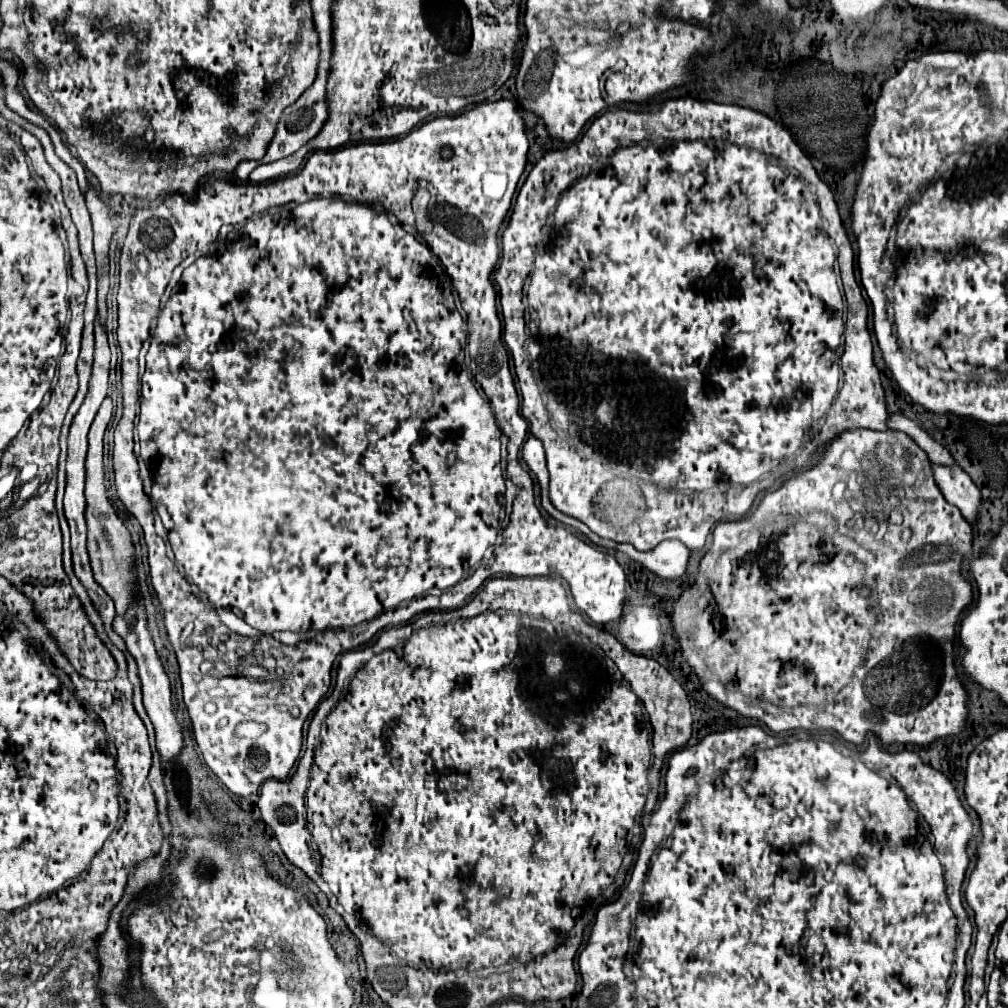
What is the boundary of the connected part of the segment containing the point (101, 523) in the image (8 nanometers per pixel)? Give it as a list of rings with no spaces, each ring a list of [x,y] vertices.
[[[106,396],[92,426],[88,432],[88,456],[86,456],[86,526],[88,526],[88,554],[92,562],[92,572],[96,582],[106,590],[106,594],[114,600],[116,612],[124,616],[124,612],[136,602],[140,594],[138,592],[138,576],[134,572],[136,568],[136,552],[132,544],[132,536],[128,528],[122,524],[122,520],[116,516],[108,496],[106,496],[106,486],[104,486],[104,470],[102,470],[102,438],[106,432],[106,426],[112,418],[112,398]]]

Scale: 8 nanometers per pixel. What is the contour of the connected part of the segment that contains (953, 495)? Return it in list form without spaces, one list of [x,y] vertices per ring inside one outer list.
[[[932,464],[932,468],[934,468],[934,476],[946,500],[954,504],[970,524],[974,524],[974,520],[978,518],[980,506],[982,506],[982,496],[976,484],[958,466],[942,468],[942,466]]]

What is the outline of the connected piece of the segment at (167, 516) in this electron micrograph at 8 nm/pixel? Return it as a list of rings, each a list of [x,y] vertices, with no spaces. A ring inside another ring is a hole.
[[[498,100],[498,102],[488,102],[488,104],[480,104],[480,106],[476,106],[476,108],[470,108],[470,110],[464,110],[464,112],[462,112],[462,114],[458,114],[458,116],[456,116],[456,114],[454,114],[454,116],[438,116],[438,118],[432,118],[432,120],[428,120],[428,122],[424,122],[424,124],[422,124],[422,126],[418,126],[418,128],[414,128],[414,130],[410,130],[410,132],[408,132],[408,134],[406,134],[406,136],[402,136],[402,138],[398,138],[398,140],[392,140],[392,142],[376,142],[376,144],[374,144],[374,142],[366,142],[366,144],[358,144],[358,146],[350,146],[350,148],[342,148],[342,150],[334,150],[334,152],[332,152],[332,150],[328,150],[328,152],[326,152],[326,150],[316,150],[316,152],[314,152],[314,154],[312,154],[312,156],[310,156],[310,158],[308,158],[308,162],[306,162],[306,164],[304,164],[304,168],[302,168],[302,170],[300,170],[300,172],[298,172],[298,174],[294,174],[294,176],[286,176],[286,178],[280,178],[280,180],[274,180],[274,182],[270,182],[270,184],[232,184],[232,182],[226,182],[226,180],[216,180],[216,178],[212,178],[212,180],[208,180],[208,182],[204,182],[204,184],[202,184],[202,186],[200,186],[200,188],[198,188],[198,190],[196,190],[196,196],[194,196],[194,198],[190,198],[190,196],[186,196],[186,194],[172,194],[172,196],[168,196],[168,198],[166,198],[166,200],[162,200],[162,202],[160,202],[160,204],[158,204],[158,206],[154,206],[154,208],[148,208],[148,210],[142,210],[142,212],[140,212],[140,210],[136,210],[136,214],[134,214],[134,216],[132,216],[132,222],[130,222],[130,230],[128,230],[128,236],[126,236],[126,240],[124,240],[124,246],[122,246],[122,256],[120,256],[120,288],[118,288],[118,332],[116,332],[116,340],[118,340],[118,346],[120,346],[120,352],[121,352],[121,354],[122,354],[122,357],[121,357],[121,370],[122,370],[122,381],[121,381],[121,382],[122,382],[122,404],[124,404],[124,414],[122,414],[122,418],[120,418],[120,422],[118,422],[118,426],[116,426],[116,430],[114,430],[114,452],[112,452],[112,464],[114,464],[114,486],[116,486],[116,496],[118,496],[118,500],[120,500],[120,502],[122,502],[122,504],[124,504],[124,506],[126,506],[126,510],[128,510],[128,512],[130,512],[130,514],[132,514],[132,516],[134,516],[134,518],[136,518],[136,520],[138,520],[138,522],[140,522],[140,526],[142,526],[142,530],[144,530],[144,538],[146,538],[146,544],[148,544],[148,562],[150,562],[150,576],[152,576],[152,586],[154,586],[154,590],[156,590],[156,594],[158,594],[158,600],[160,600],[160,604],[162,604],[162,608],[164,608],[164,624],[166,624],[166,630],[168,630],[168,636],[170,636],[170,642],[172,642],[172,646],[174,646],[174,650],[176,650],[176,656],[178,656],[178,664],[180,664],[180,680],[182,680],[182,688],[184,688],[184,704],[186,704],[186,708],[188,708],[188,714],[190,714],[190,718],[192,718],[192,726],[194,726],[194,736],[196,736],[196,742],[198,742],[198,748],[200,748],[200,752],[202,752],[202,756],[204,756],[204,762],[206,762],[206,766],[208,766],[208,768],[210,768],[210,770],[212,770],[212,772],[214,772],[214,774],[216,774],[216,776],[218,776],[218,778],[220,778],[220,780],[222,780],[222,782],[224,782],[224,784],[226,784],[226,788],[228,788],[228,790],[230,790],[230,792],[232,792],[232,794],[234,794],[234,796],[236,796],[236,798],[238,798],[238,800],[239,800],[239,805],[240,805],[240,807],[242,807],[242,808],[243,808],[243,810],[246,810],[246,811],[247,811],[247,812],[250,812],[250,813],[251,813],[251,814],[252,814],[252,816],[254,816],[254,820],[256,820],[256,821],[260,821],[260,820],[261,820],[261,816],[260,816],[260,813],[259,813],[259,810],[258,810],[258,809],[257,809],[257,805],[256,805],[256,804],[257,804],[257,801],[258,801],[258,799],[259,799],[259,797],[260,797],[260,790],[261,790],[261,787],[260,787],[260,786],[262,786],[262,782],[266,782],[266,780],[270,780],[270,778],[274,778],[274,780],[286,780],[286,776],[288,776],[288,774],[290,774],[290,770],[292,770],[292,766],[294,766],[294,762],[296,762],[296,758],[298,758],[298,754],[300,754],[300,748],[302,748],[302,726],[304,726],[304,722],[306,722],[306,718],[308,718],[308,716],[310,716],[310,712],[312,712],[312,710],[314,710],[314,708],[316,708],[316,706],[318,706],[318,702],[320,702],[320,700],[322,700],[322,698],[324,698],[324,694],[326,694],[326,692],[328,692],[328,688],[330,688],[330,670],[332,670],[332,664],[334,664],[334,660],[336,660],[336,656],[338,656],[338,654],[344,654],[344,652],[348,652],[348,650],[354,650],[354,648],[360,648],[360,646],[364,646],[364,644],[368,644],[368,642],[370,642],[370,640],[372,640],[372,636],[374,636],[374,634],[376,634],[376,632],[380,632],[380,630],[384,630],[384,628],[386,628],[386,626],[396,626],[396,624],[404,624],[404,622],[408,622],[408,620],[410,620],[410,618],[414,618],[414,616],[416,616],[416,614],[422,614],[422,612],[426,612],[426,610],[454,610],[454,608],[460,608],[460,606],[464,606],[464,602],[466,602],[466,598],[468,598],[468,596],[470,596],[470,594],[474,594],[474,590],[476,590],[476,588],[478,588],[478,586],[480,586],[480,584],[482,584],[482,582],[484,582],[484,580],[486,580],[486,578],[490,578],[490,576],[492,576],[492,574],[496,574],[496,572],[502,572],[502,574],[512,574],[512,576],[550,576],[550,574],[556,574],[556,576],[562,576],[562,578],[564,578],[564,580],[566,580],[566,582],[568,582],[568,584],[570,584],[570,590],[572,590],[572,596],[574,596],[574,602],[576,602],[576,606],[578,606],[578,609],[579,609],[579,610],[580,610],[580,611],[581,611],[581,612],[582,612],[582,614],[583,614],[583,615],[585,615],[585,616],[586,616],[586,617],[587,617],[587,618],[588,618],[588,619],[589,619],[589,620],[590,620],[590,621],[591,621],[591,622],[596,622],[596,624],[604,624],[604,622],[610,622],[610,620],[616,620],[616,618],[620,618],[620,614],[622,614],[622,602],[624,602],[624,588],[626,588],[626,574],[624,574],[624,570],[622,570],[622,566],[620,566],[620,564],[618,564],[618,562],[616,562],[616,558],[614,558],[614,556],[608,556],[608,554],[600,554],[600,552],[598,552],[598,550],[596,550],[596,548],[594,548],[594,546],[590,546],[590,544],[588,544],[588,542],[584,542],[584,540],[580,540],[580,538],[578,538],[578,536],[576,536],[576,534],[572,534],[572,532],[570,532],[570,530],[566,530],[566,528],[564,528],[564,526],[552,526],[552,524],[548,524],[548,522],[546,522],[546,520],[544,520],[544,516],[542,516],[542,514],[540,514],[540,510],[538,510],[538,508],[536,508],[536,504],[534,504],[534,484],[532,484],[532,478],[530,478],[530,474],[528,474],[528,472],[526,472],[526,470],[524,470],[524,468],[522,468],[522,466],[520,466],[520,460],[518,460],[518,454],[520,454],[520,448],[522,448],[522,442],[524,442],[524,438],[526,438],[526,430],[528,430],[528,424],[526,424],[526,420],[524,420],[524,418],[522,418],[522,416],[520,416],[520,412],[518,412],[518,410],[520,410],[520,400],[518,400],[518,394],[516,394],[516,386],[514,386],[514,378],[512,378],[512,374],[510,374],[510,366],[508,366],[508,352],[506,352],[506,346],[504,346],[504,340],[502,340],[502,324],[500,324],[500,318],[498,318],[498,310],[496,310],[496,288],[494,288],[494,284],[492,284],[492,280],[490,280],[490,276],[492,276],[492,270],[494,270],[494,266],[496,266],[496,262],[497,262],[497,260],[498,260],[498,258],[499,258],[499,256],[500,256],[500,248],[498,248],[498,236],[496,236],[496,234],[498,234],[498,230],[500,230],[500,226],[502,226],[502,222],[504,222],[504,218],[506,218],[506,214],[508,214],[508,210],[510,210],[510,202],[512,202],[512,194],[514,194],[514,190],[516,190],[516,184],[518,184],[518,178],[520,178],[520,176],[522,176],[522,172],[524,172],[524,166],[526,166],[526,152],[528,152],[528,138],[526,138],[526,130],[524,130],[524,120],[522,120],[522,118],[520,118],[520,114],[518,114],[518,110],[516,110],[516,106],[514,106],[514,102],[510,102],[510,100]],[[486,172],[500,172],[500,174],[506,174],[506,176],[508,176],[508,188],[506,188],[506,192],[504,192],[504,196],[502,196],[502,200],[488,200],[488,198],[484,198],[484,194],[482,194],[482,176],[484,176],[484,174],[486,174]],[[416,188],[426,188],[426,190],[428,190],[428,192],[430,192],[430,196],[438,196],[438,200],[434,200],[434,202],[436,202],[436,204],[438,204],[438,202],[440,202],[440,208],[454,208],[454,206],[456,206],[456,208],[454,208],[454,216],[434,216],[434,218],[432,218],[432,222],[434,222],[434,230],[432,230],[432,232],[430,232],[430,234],[424,234],[424,240],[426,240],[426,244],[428,244],[428,246],[430,246],[430,248],[428,248],[428,246],[426,246],[426,244],[422,244],[422,242],[418,242],[418,240],[416,240],[416,236],[414,236],[414,234],[410,234],[410,232],[406,232],[406,230],[404,230],[404,228],[402,228],[402,224],[408,224],[408,220],[406,220],[406,214],[402,214],[402,212],[408,212],[408,214],[410,214],[410,212],[412,212],[412,206],[410,206],[410,202],[412,202],[412,196],[414,196],[414,192],[416,192]],[[452,198],[466,198],[466,200],[462,200],[462,204],[454,204],[454,206],[448,206],[448,204],[450,204],[450,202],[452,202]],[[372,204],[380,204],[380,206],[382,206],[382,208],[384,208],[384,210],[388,210],[388,212],[392,212],[392,214],[396,214],[396,216],[398,216],[398,220],[400,220],[400,224],[392,224],[392,222],[390,222],[390,220],[388,220],[388,216],[386,216],[386,212],[378,212],[378,210],[374,210],[374,206],[372,206]],[[254,212],[260,212],[260,214],[262,214],[262,216],[260,216],[260,218],[252,218],[252,214],[254,214]],[[224,224],[230,224],[230,226],[236,226],[236,224],[238,224],[238,226],[240,226],[240,224],[242,224],[242,226],[240,226],[240,228],[236,228],[236,230],[230,230],[230,232],[228,232],[228,236],[226,236],[226,240],[218,240],[218,242],[214,242],[214,240],[216,240],[216,236],[218,236],[218,232],[220,232],[220,228],[222,228],[222,226],[224,226]],[[190,254],[194,254],[194,256],[196,256],[196,260],[194,260],[194,262],[192,262],[192,264],[190,264],[190,266],[188,266],[188,268],[186,268],[186,270],[184,270],[184,272],[182,272],[182,278],[180,278],[180,282],[178,282],[178,286],[174,286],[174,288],[172,288],[172,296],[170,296],[170,298],[168,298],[168,302],[166,302],[166,304],[164,304],[164,308],[162,308],[162,310],[160,310],[160,314],[158,314],[158,308],[160,308],[160,298],[162,298],[162,294],[164,294],[164,290],[166,290],[166,286],[168,286],[168,282],[170,282],[170,276],[172,276],[172,270],[174,270],[174,268],[176,268],[176,266],[178,266],[178,264],[180,264],[180,262],[182,262],[182,260],[184,260],[184,258],[186,258],[186,256],[190,256]],[[450,278],[452,278],[452,284],[454,284],[454,288],[456,288],[456,290],[458,290],[458,294],[460,294],[460,300],[462,300],[462,308],[464,308],[464,310],[466,310],[466,312],[468,312],[468,314],[466,314],[466,316],[468,316],[468,332],[464,332],[464,320],[462,320],[462,316],[460,316],[460,312],[458,312],[458,310],[456,310],[456,304],[454,304],[454,296],[452,296],[452,288],[446,288],[446,286],[440,286],[440,280],[450,280]],[[154,316],[158,316],[158,322],[156,322],[156,328],[154,328],[154,334],[152,334],[152,338],[150,338],[150,348],[148,348],[148,354],[146,354],[146,372],[144,372],[144,376],[142,376],[142,392],[140,392],[140,422],[138,422],[138,436],[135,436],[135,427],[134,427],[134,424],[135,424],[135,422],[134,422],[134,416],[136,416],[136,406],[138,406],[138,399],[139,399],[139,394],[138,394],[138,392],[139,392],[139,389],[140,389],[140,379],[139,379],[139,375],[138,375],[138,371],[139,371],[139,367],[138,367],[138,352],[140,352],[140,348],[142,348],[142,342],[144,342],[144,340],[146,340],[146,338],[148,338],[148,336],[150,336],[150,324],[152,324],[152,320],[154,320]],[[466,336],[468,336],[468,352],[470,352],[470,370],[472,370],[472,376],[474,376],[474,378],[476,378],[476,380],[478,380],[478,382],[480,382],[480,386],[482,386],[482,388],[484,388],[484,392],[486,392],[486,396],[488,396],[488,398],[490,398],[490,402],[492,402],[492,406],[494,406],[494,412],[496,412],[496,418],[494,418],[494,414],[492,414],[492,408],[490,408],[490,404],[488,404],[488,402],[486,402],[486,400],[484,400],[484,398],[482,398],[482,396],[480,396],[480,394],[478,394],[478,390],[476,390],[476,386],[474,386],[474,382],[472,382],[472,376],[470,376],[470,372],[468,372],[468,366],[466,366],[466,360],[464,360],[464,348],[466,348]],[[500,430],[502,430],[502,432],[504,432],[504,434],[506,434],[506,436],[508,436],[508,466],[506,466],[506,472],[508,472],[508,478],[510,478],[510,480],[512,480],[512,482],[514,482],[514,484],[516,484],[516,486],[520,486],[520,488],[522,488],[522,490],[520,490],[520,492],[518,492],[518,496],[516,496],[516,500],[514,500],[514,510],[512,510],[512,514],[510,514],[510,524],[508,524],[508,526],[506,526],[506,530],[504,530],[504,542],[502,542],[502,548],[495,548],[495,546],[496,546],[496,543],[497,543],[497,538],[498,538],[498,530],[500,530],[500,512],[502,512],[502,506],[504,506],[504,492],[506,492],[506,486],[504,486],[504,476],[502,476],[502,468],[500,468]],[[136,457],[137,457],[137,460],[138,460],[138,457],[140,457],[140,458],[141,458],[141,459],[142,459],[142,460],[143,460],[143,461],[144,461],[144,464],[146,464],[146,468],[148,468],[148,470],[150,470],[150,478],[152,478],[152,492],[150,492],[150,500],[152,500],[152,504],[150,504],[150,500],[148,500],[148,496],[146,496],[146,494],[144,494],[144,490],[142,490],[142,480],[140,480],[140,476],[138,476],[138,470],[139,470],[139,468],[138,468],[138,462],[136,462]],[[152,506],[154,506],[154,508],[156,508],[156,512],[158,512],[158,514],[160,514],[160,518],[162,518],[162,524],[164,524],[164,528],[166,528],[166,535],[165,535],[165,536],[163,536],[163,537],[161,537],[161,536],[158,536],[158,534],[156,534],[156,530],[154,530],[154,508],[152,508]],[[167,538],[168,538],[168,542],[170,542],[170,546],[172,546],[172,552],[174,552],[174,556],[176,556],[176,562],[177,562],[177,563],[178,563],[178,564],[179,564],[179,566],[181,566],[181,567],[182,567],[182,568],[184,568],[184,572],[186,572],[186,573],[185,573],[185,576],[184,576],[184,575],[182,575],[182,574],[180,574],[180,572],[179,572],[179,569],[178,569],[178,567],[177,567],[177,566],[176,566],[176,564],[175,564],[175,563],[174,563],[174,562],[172,562],[172,560],[170,560],[170,558],[168,558],[168,554],[166,554],[166,551],[167,551],[167,549],[166,549],[166,547],[167,547],[167,545],[168,545],[168,544],[169,544],[169,543],[166,543],[166,544],[164,544],[164,541],[166,541],[166,540],[167,540]],[[480,560],[481,560],[481,562],[482,562],[482,563],[485,563],[485,564],[486,564],[486,565],[489,565],[489,566],[490,566],[490,565],[491,565],[491,564],[492,564],[492,566],[490,566],[490,568],[486,568],[486,566],[478,566],[478,568],[474,568],[474,576],[470,576],[470,568],[472,568],[472,566],[476,566],[476,564],[478,564],[478,562],[480,562]],[[193,582],[194,582],[194,586],[195,586],[195,584],[196,584],[196,586],[197,586],[197,588],[198,588],[198,590],[199,590],[199,588],[200,588],[200,590],[202,590],[202,592],[204,592],[204,594],[206,594],[206,596],[208,596],[208,600],[210,600],[210,604],[212,604],[212,606],[214,606],[214,609],[215,609],[215,610],[217,610],[217,611],[216,611],[216,613],[217,613],[217,615],[218,615],[218,617],[219,617],[219,619],[220,619],[220,621],[221,621],[221,622],[222,622],[222,623],[224,623],[224,624],[225,624],[225,625],[226,625],[226,626],[227,626],[227,627],[228,627],[228,628],[229,628],[229,629],[230,629],[230,630],[231,630],[231,631],[232,631],[232,632],[234,632],[234,633],[236,633],[236,634],[232,634],[232,632],[230,632],[230,634],[228,634],[228,648],[230,648],[230,654],[228,654],[228,656],[230,656],[230,658],[226,658],[226,660],[228,660],[228,662],[226,662],[226,660],[224,660],[224,656],[222,656],[222,666],[224,666],[224,670],[222,670],[222,672],[200,672],[200,664],[202,664],[202,660],[204,660],[204,658],[202,658],[202,652],[200,652],[200,650],[182,650],[182,648],[180,648],[180,634],[182,634],[182,630],[184,630],[184,626],[186,626],[186,624],[188,624],[188,622],[192,622],[192,621],[193,621],[193,617],[197,617],[197,616],[199,616],[199,613],[200,613],[200,609],[199,609],[199,612],[198,612],[198,605],[199,605],[199,604],[200,604],[200,603],[201,603],[201,598],[200,598],[200,597],[199,597],[199,596],[197,596],[197,595],[194,595],[194,594],[192,594],[192,586],[190,586],[190,583],[191,583],[191,584],[192,584],[192,585],[193,585]],[[432,588],[440,588],[440,590],[442,590],[442,594],[440,594],[440,596],[432,596],[432,594],[430,594],[430,590],[432,590]],[[255,628],[256,628],[256,632],[257,632],[257,633],[258,633],[258,634],[259,634],[259,636],[258,636],[258,637],[255,637],[255,638],[252,638],[252,637],[251,637],[251,632],[252,632],[252,633],[253,633],[253,634],[254,634],[254,629],[255,629]],[[266,660],[276,660],[276,664],[274,664],[274,668],[268,668],[268,666],[266,666]]]

